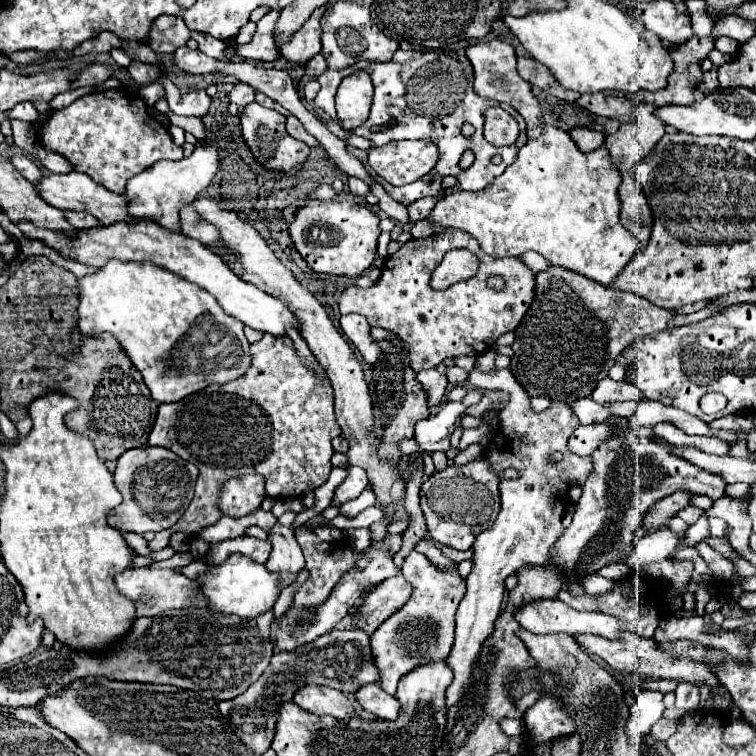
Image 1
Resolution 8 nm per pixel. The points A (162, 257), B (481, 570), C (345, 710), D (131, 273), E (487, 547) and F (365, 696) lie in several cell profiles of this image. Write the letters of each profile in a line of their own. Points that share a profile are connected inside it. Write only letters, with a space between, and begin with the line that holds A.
A
B E
C
D
F

